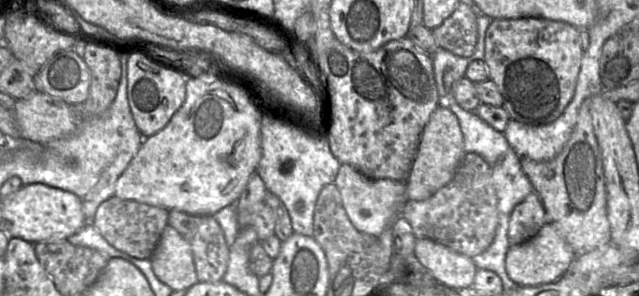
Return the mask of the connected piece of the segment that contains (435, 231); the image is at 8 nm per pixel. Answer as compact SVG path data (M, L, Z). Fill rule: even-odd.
M465 153L452 180L426 200L408 200L402 217L409 222L417 240L430 239L473 258L494 240L498 224L497 200L492 168L480 155Z

